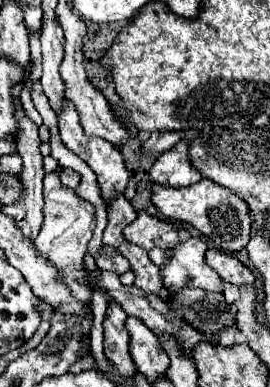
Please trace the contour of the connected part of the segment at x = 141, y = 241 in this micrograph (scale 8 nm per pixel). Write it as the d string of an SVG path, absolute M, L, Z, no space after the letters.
M140 211L138 217L124 229L124 239L146 251L154 249L156 245L162 249L168 249L168 247L174 247L174 245L186 241L188 237L190 237L190 233L186 229L182 231L182 227L156 219L152 215L148 215L146 211Z

